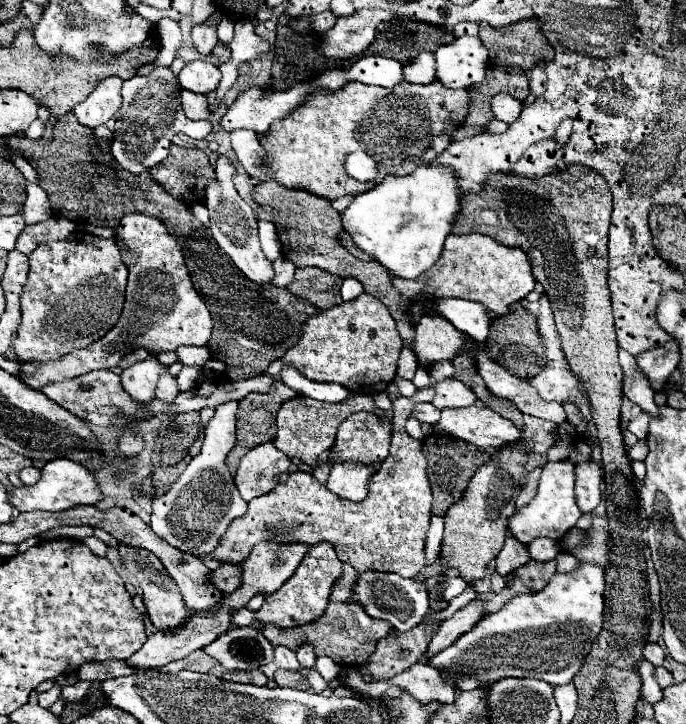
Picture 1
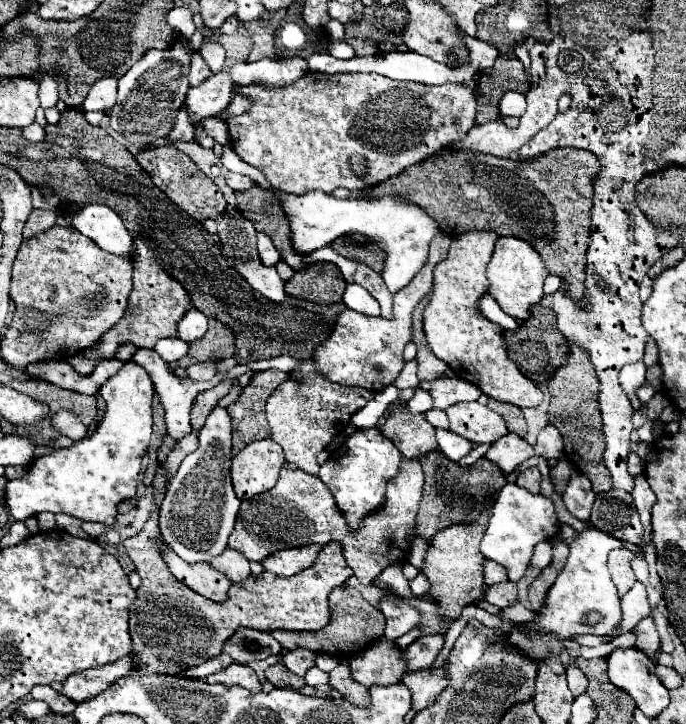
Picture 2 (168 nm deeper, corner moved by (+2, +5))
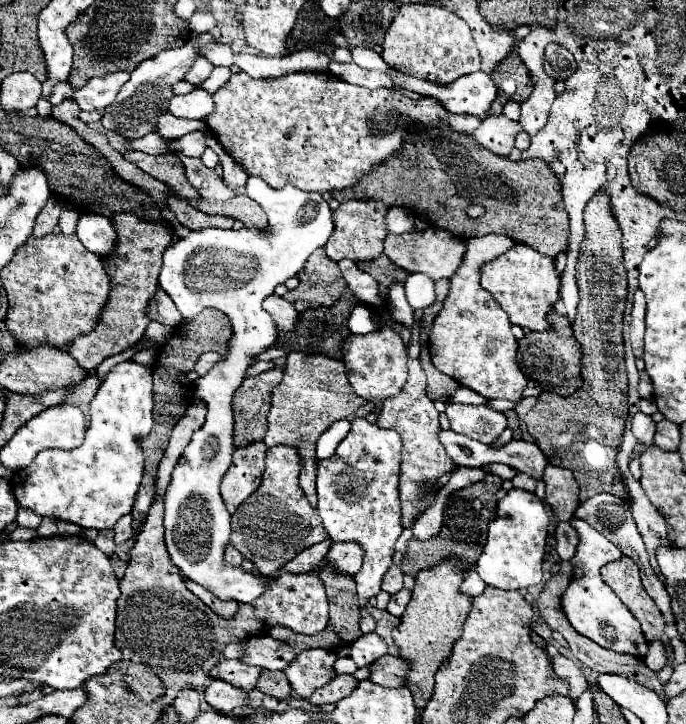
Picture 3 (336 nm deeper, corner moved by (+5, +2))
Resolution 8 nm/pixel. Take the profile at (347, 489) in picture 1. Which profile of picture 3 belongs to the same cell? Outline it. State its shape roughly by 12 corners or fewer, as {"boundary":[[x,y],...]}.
{"boundary":[[355,418],[317,464],[333,542],[359,542],[359,628],[401,536],[399,434]]}

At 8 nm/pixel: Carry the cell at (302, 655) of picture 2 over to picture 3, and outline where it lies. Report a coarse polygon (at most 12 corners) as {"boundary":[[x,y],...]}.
{"boundary":[[303,650],[285,670],[291,690],[309,698],[335,678],[331,650]]}

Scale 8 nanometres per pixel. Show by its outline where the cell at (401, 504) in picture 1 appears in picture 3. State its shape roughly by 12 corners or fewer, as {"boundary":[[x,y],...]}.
{"boundary":[[291,446],[267,450],[231,544],[263,574],[327,538]]}

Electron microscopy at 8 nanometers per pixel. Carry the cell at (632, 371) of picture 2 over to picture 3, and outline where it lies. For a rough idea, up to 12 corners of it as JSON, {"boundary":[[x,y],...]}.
{"boundary":[[637,412],[631,420],[635,438],[653,446],[655,422]]}

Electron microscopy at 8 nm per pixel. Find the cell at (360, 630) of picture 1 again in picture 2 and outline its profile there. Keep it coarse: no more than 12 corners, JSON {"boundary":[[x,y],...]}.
{"boundary":[[356,589],[330,593],[320,631],[274,631],[290,649],[348,657],[384,637],[386,619]]}

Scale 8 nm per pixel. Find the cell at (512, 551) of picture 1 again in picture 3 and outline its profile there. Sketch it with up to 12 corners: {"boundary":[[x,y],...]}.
{"boundary":[[475,570],[467,572],[463,594],[475,598],[483,594],[487,586],[481,582]]}

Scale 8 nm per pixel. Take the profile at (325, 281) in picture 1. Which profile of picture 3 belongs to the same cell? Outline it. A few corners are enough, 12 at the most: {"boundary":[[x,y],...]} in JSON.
{"boundary":[[323,248],[283,298],[297,312],[331,306],[345,278]]}

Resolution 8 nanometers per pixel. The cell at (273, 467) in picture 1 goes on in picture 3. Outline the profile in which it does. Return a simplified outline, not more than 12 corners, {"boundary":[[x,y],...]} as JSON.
{"boundary":[[265,442],[233,452],[221,482],[231,514],[259,488]]}

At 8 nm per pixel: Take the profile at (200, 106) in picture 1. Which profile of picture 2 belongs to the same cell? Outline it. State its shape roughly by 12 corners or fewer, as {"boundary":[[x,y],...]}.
{"boundary":[[182,107],[176,115],[168,143],[194,139],[194,123]]}

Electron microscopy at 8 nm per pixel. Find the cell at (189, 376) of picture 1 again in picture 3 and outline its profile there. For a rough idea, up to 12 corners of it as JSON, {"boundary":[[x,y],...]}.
{"boundary":[[205,352],[195,364],[195,372],[205,376],[221,360],[217,352]]}

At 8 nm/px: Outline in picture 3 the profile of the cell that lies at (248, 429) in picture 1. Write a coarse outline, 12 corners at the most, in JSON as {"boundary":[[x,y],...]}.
{"boundary":[[283,366],[245,378],[233,398],[235,448],[265,436]]}

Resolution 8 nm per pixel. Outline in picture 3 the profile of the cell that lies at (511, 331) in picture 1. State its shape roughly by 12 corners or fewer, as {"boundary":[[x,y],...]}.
{"boundary":[[549,312],[545,332],[519,340],[517,364],[543,390],[571,396],[581,346],[571,322]]}

